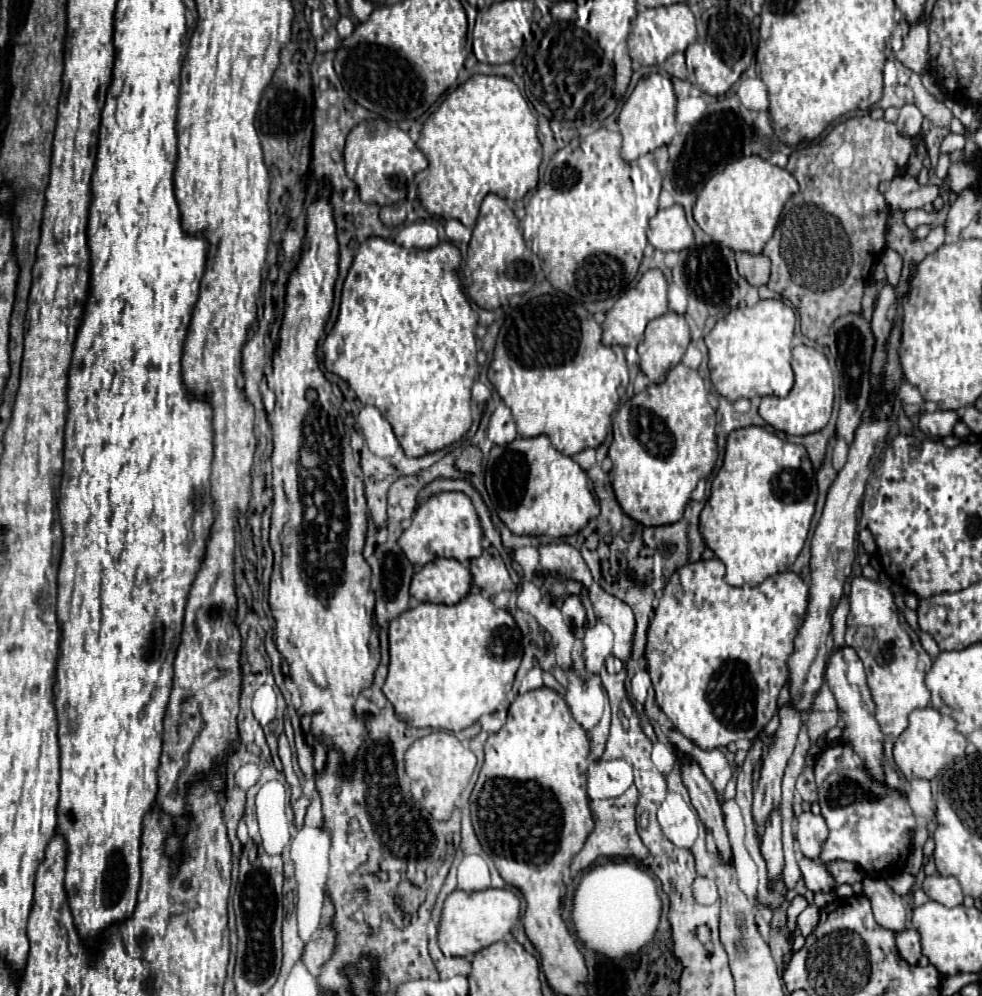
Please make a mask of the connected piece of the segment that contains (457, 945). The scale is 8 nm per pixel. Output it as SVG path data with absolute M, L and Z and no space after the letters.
M457 889L445 899L445 905L443 905L441 923L439 923L439 947L445 957L467 957L501 941L517 921L519 921L519 897L515 893L507 889L485 889L485 891L475 891L475 893Z

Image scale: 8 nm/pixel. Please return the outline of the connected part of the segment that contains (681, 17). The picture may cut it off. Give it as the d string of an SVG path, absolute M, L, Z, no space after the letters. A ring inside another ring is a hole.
M675 3L667 7L655 9L641 9L629 35L629 55L633 61L641 65L659 65L667 57L677 51L685 51L697 39L695 31L695 17L687 3Z

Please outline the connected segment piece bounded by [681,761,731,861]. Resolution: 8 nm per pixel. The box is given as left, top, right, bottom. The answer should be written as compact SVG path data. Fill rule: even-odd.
M689 761L689 765L683 765L681 773L683 773L683 783L689 791L691 803L697 809L707 831L711 831L721 859L729 861L731 859L731 843L727 837L723 811L721 811L721 803L717 799L717 793L713 791L711 783L707 781L705 775L701 775L701 769L693 761Z

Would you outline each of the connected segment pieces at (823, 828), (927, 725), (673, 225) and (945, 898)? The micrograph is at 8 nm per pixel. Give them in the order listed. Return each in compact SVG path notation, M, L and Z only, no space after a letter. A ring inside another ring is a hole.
M805 811L805 813L797 815L795 823L797 823L797 841L801 847L801 853L805 857L811 857L813 861L817 861L817 857L823 849L823 843L829 835L825 819L821 815L817 817L811 811Z
M933 707L917 709L909 715L909 727L897 737L893 757L897 767L903 771L905 779L933 779L949 761L961 757L965 753L965 737L957 731L953 719L949 715L941 715Z
M681 205L659 209L649 221L647 231L649 243L659 251L683 251L693 245L693 229L685 221L685 211Z
M927 875L923 881L923 891L929 895L929 899L933 899L945 907L955 907L955 905L963 903L963 891L955 877Z

